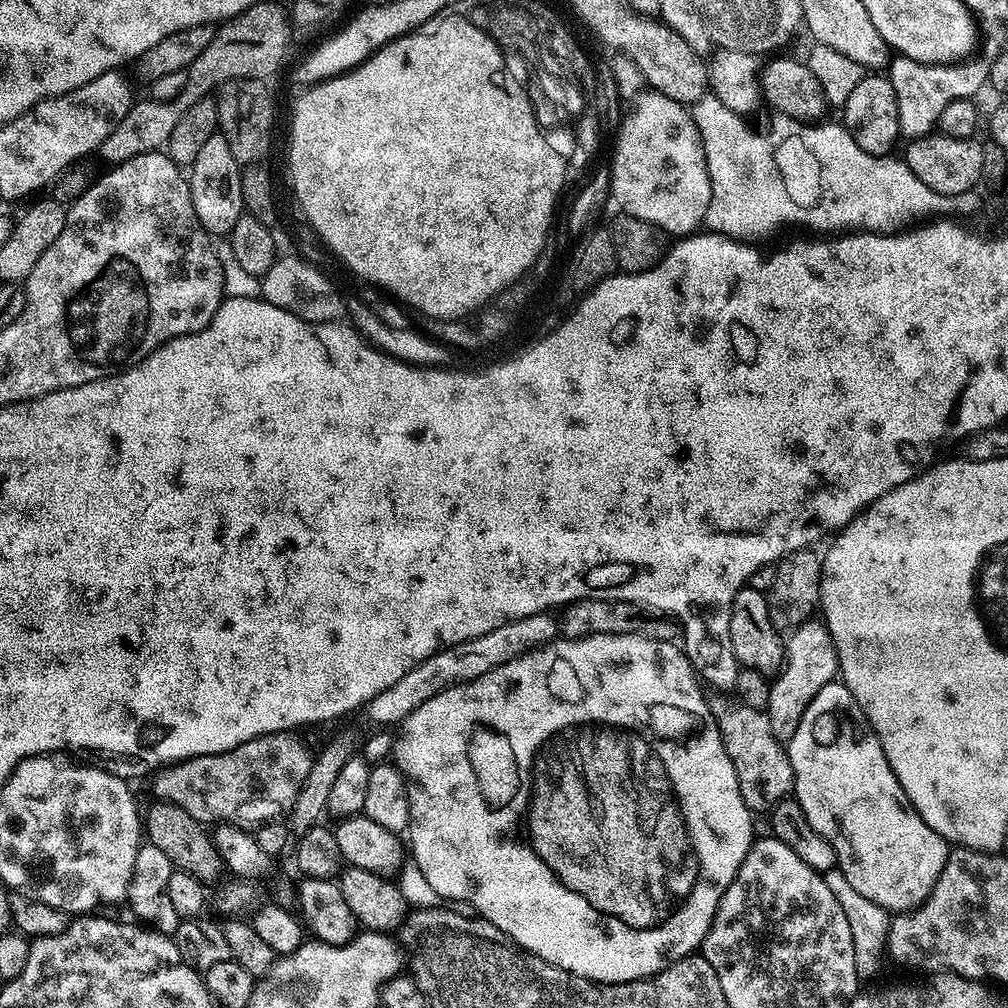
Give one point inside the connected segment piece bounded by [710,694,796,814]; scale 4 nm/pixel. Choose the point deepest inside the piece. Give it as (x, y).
(765, 778)

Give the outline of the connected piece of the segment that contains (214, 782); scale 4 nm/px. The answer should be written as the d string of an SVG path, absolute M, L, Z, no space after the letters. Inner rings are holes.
M295 731L271 732L265 736L255 736L250 742L242 742L225 752L192 756L178 764L167 765L155 777L156 792L161 801L178 806L199 820L205 826L239 825L259 826L275 821L283 814L291 813L292 804L298 798L300 787L310 774L314 759L313 749L308 749L306 741Z

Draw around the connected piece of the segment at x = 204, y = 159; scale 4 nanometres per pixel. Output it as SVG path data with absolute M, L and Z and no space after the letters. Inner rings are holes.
M219 134L203 144L198 158L194 158L190 165L188 185L194 202L194 214L198 214L198 222L202 222L202 226L213 238L227 237L238 218L245 215L241 167L234 154L230 154L230 142L226 142L226 138Z

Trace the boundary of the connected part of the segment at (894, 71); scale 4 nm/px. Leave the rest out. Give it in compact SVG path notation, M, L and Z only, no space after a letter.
M897 55L891 61L886 75L891 80L894 86L894 94L898 98L898 126L900 127L901 137L916 140L919 136L929 135L936 128L938 114L942 114L942 109L950 106L950 102L972 100L983 88L986 88L989 61L987 59L976 59L972 58L967 62L957 62L955 64L920 64L917 60L911 60L908 56Z

